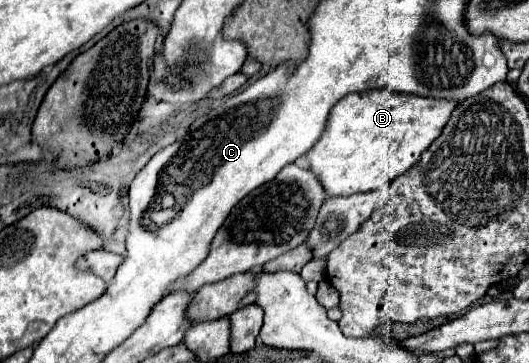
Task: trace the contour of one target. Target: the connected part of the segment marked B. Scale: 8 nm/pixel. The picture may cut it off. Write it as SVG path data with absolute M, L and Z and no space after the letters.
M373 89L369 93L345 95L329 113L333 123L327 125L321 141L309 151L309 171L317 175L327 197L347 197L355 193L367 193L383 189L393 179L403 175L419 155L439 137L441 129L455 109L455 101L429 101L427 97L405 97L401 93L389 93L389 89Z

